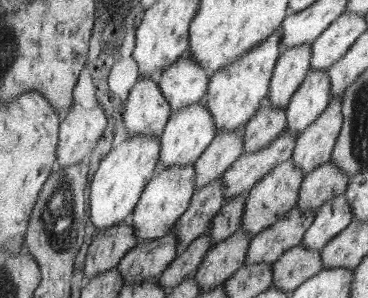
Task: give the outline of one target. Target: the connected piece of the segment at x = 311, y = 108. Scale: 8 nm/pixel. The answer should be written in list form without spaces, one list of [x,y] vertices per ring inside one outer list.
[[[309,68],[306,79],[287,104],[286,132],[294,134],[295,138],[303,132],[323,113],[329,103],[330,94],[331,85],[326,71]]]

